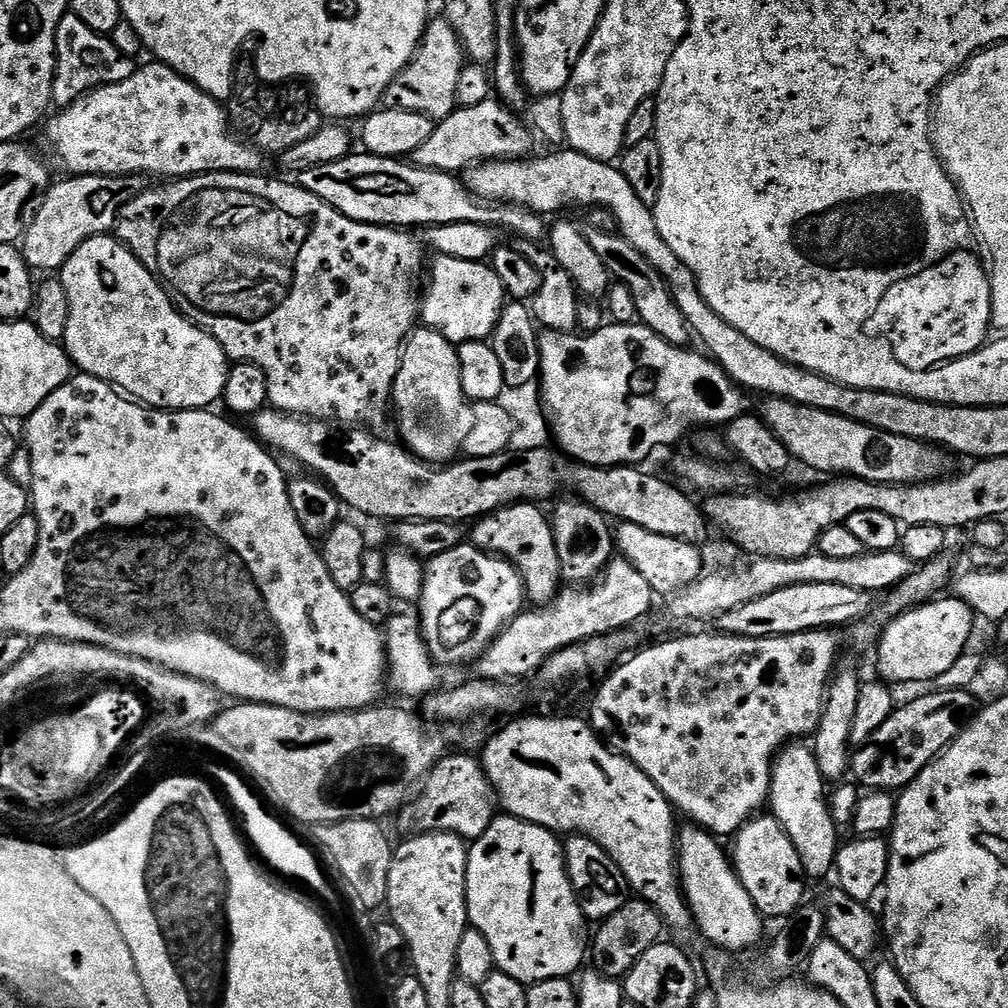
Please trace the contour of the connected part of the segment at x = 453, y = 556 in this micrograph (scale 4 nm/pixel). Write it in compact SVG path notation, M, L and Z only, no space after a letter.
M461 542L456 548L429 559L423 565L424 584L420 588L418 621L420 636L428 647L428 653L437 665L471 665L481 653L485 652L496 636L505 628L513 616L520 615L526 604L524 584L508 560L499 555L484 552L471 542Z

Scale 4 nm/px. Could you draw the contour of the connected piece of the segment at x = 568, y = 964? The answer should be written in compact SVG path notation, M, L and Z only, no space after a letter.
M497 815L486 834L471 841L466 866L466 902L468 923L490 942L496 968L510 974L510 978L520 984L531 986L543 980L571 977L571 972L575 973L581 967L579 964L586 960L586 921L568 881L561 841L547 828L516 816Z

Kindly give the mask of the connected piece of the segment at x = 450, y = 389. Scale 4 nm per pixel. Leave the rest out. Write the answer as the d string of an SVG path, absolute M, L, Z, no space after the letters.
M417 327L408 333L401 347L400 365L392 384L390 404L393 409L396 407L396 428L403 447L420 460L437 466L449 463L457 455L458 440L452 437L452 427L466 407L456 350L457 345L434 329Z

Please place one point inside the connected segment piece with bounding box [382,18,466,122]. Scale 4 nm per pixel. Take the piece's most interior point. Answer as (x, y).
(427, 85)

